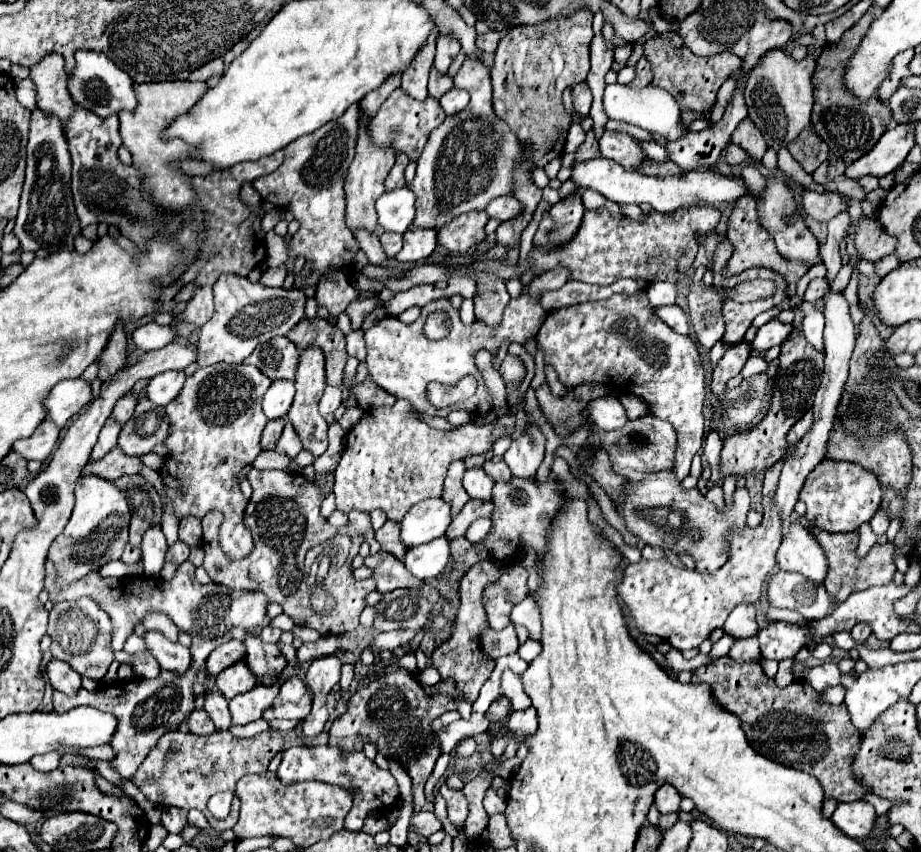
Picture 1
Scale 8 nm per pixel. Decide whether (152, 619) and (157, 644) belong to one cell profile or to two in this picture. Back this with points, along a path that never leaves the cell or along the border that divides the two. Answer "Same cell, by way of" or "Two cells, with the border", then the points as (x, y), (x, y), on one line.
Two cells, with the border (145, 631), (155, 630), (161, 632), (168, 640), (171, 640), (172, 642), (178, 641)

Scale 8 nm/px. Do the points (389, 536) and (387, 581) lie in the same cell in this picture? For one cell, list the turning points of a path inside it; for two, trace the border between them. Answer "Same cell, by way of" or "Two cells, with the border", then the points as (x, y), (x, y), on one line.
Two cells, with the border (381, 549), (384, 550), (384, 552), (389, 552), (390, 554), (393, 554), (396, 558), (399, 558), (401, 561), (403, 561)

